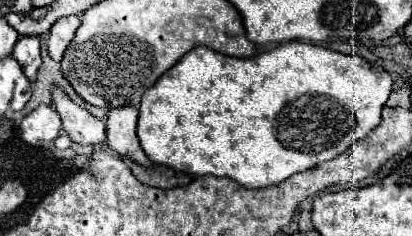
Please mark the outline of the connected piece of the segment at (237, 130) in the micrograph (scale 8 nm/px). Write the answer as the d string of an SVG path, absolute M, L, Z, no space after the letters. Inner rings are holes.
M289 42L289 44L281 44L277 48L273 48L271 52L263 52L255 58L235 58L235 56L225 56L219 52L213 52L205 46L197 46L193 50L189 50L173 68L169 68L157 82L153 88L149 88L139 104L139 122L137 122L137 136L141 140L141 148L147 154L147 158L155 164L163 164L173 168L175 172L183 172L183 174L193 174L193 176L203 176L203 174L213 174L217 178L231 178L235 182L239 182L245 188L267 188L267 186L275 186L281 184L283 180L287 180L289 176L315 168L317 164L331 160L335 156L339 156L343 150L347 150L351 144L355 144L357 140L365 138L371 130L377 128L377 124L381 122L381 110L385 106L385 102L389 100L389 94L393 90L393 80L387 74L385 68L381 66L373 66L369 61L361 58L361 56L351 56L351 54L341 54L323 46L315 46L309 42Z

